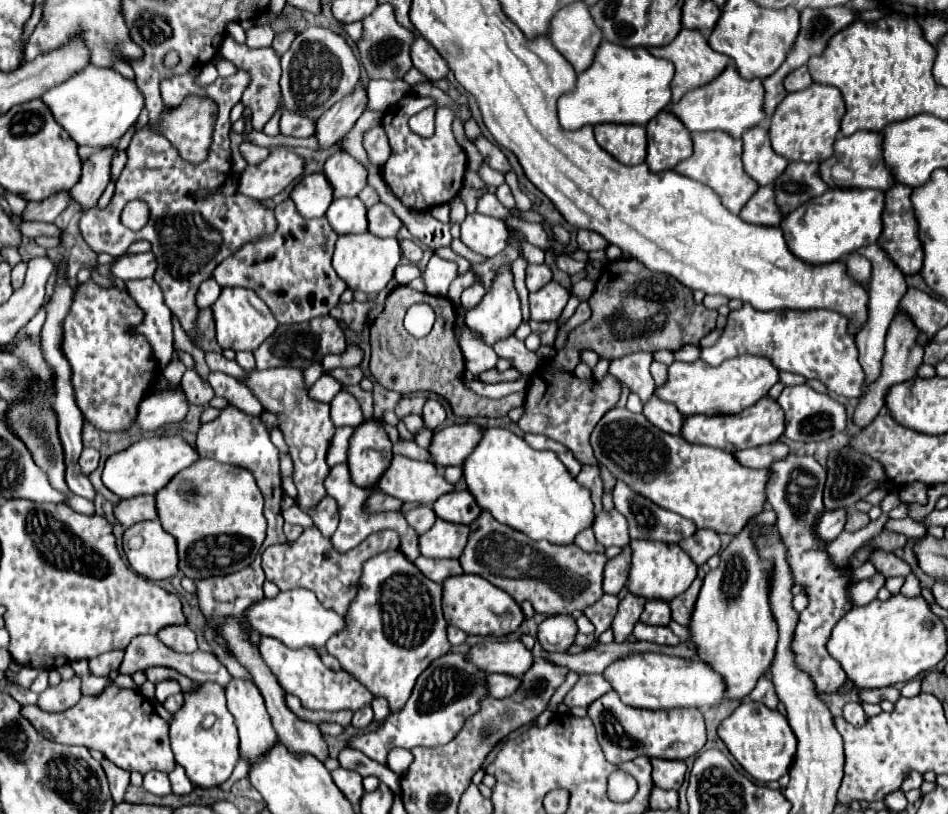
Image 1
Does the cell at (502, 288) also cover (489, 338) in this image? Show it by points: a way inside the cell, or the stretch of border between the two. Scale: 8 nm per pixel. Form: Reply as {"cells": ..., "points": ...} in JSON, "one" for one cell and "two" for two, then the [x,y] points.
{"cells":"one","points":[[490,327]]}

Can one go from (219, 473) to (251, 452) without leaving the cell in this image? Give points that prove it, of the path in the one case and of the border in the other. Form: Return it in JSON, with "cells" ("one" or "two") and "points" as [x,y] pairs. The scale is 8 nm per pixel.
{"cells":"two","points":[[200,458],[213,459],[217,462],[246,468],[251,472],[264,498],[264,515],[267,521],[265,539]]}

